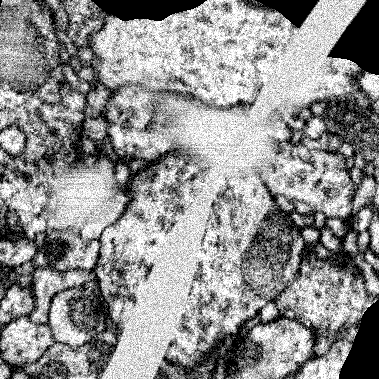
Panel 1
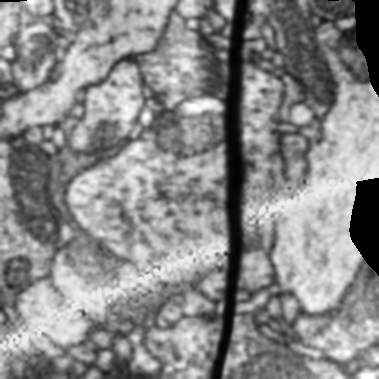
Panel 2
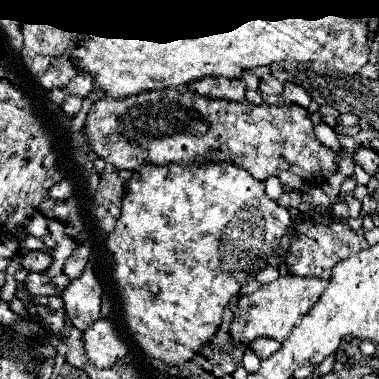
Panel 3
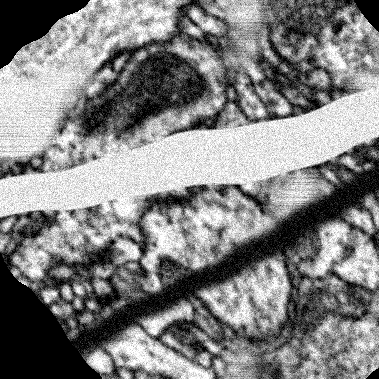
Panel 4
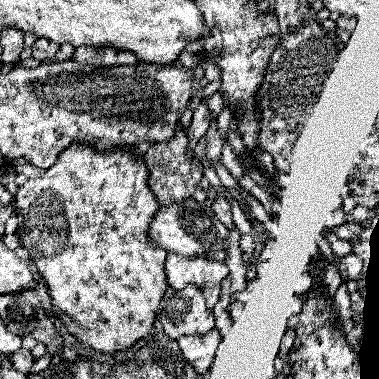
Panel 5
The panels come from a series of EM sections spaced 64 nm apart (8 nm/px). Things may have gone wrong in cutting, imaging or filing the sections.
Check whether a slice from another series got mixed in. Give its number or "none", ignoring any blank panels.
none

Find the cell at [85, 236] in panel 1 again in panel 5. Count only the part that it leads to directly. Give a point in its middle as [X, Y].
[172, 175]

